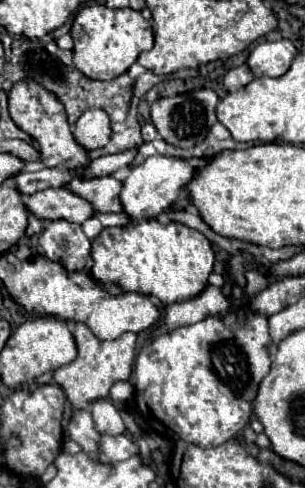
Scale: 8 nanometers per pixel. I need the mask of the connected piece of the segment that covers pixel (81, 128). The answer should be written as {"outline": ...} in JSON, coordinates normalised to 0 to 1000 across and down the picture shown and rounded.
{"outline":[[[285,223],[259,248],[246,252],[239,268],[252,293],[285,309],[344,301],[364,285],[364,252],[357,236],[338,223]]]}

